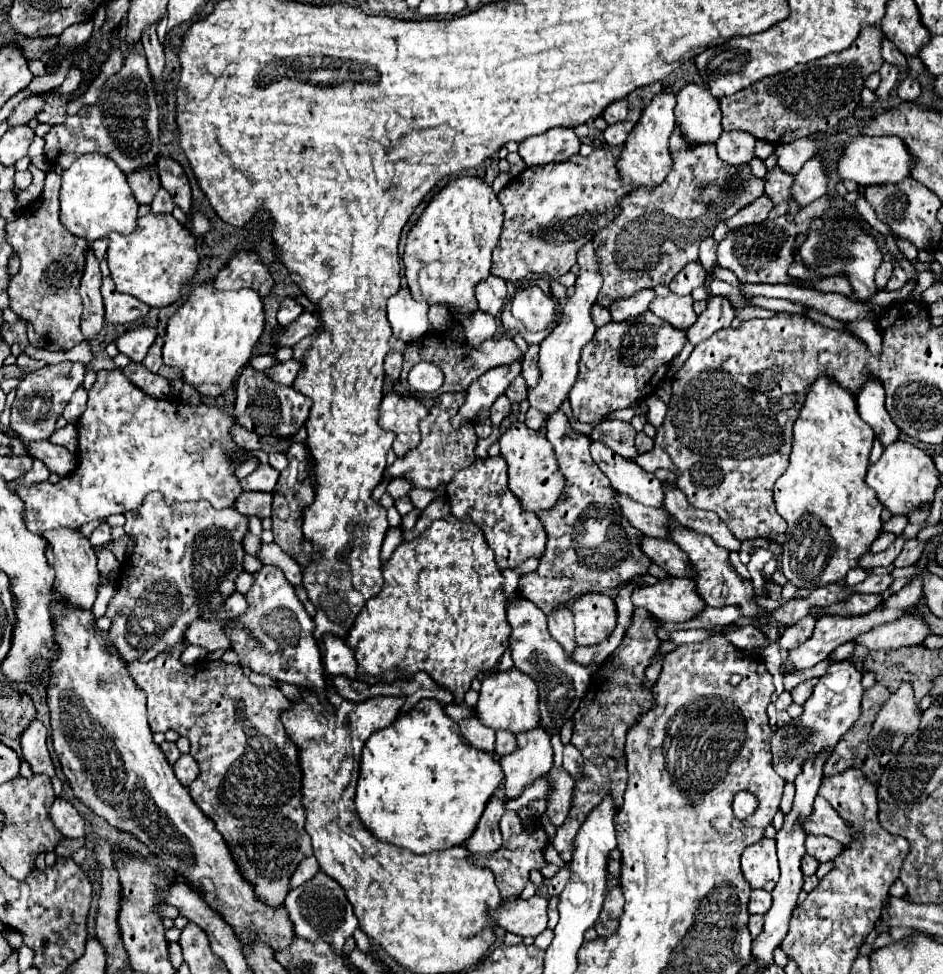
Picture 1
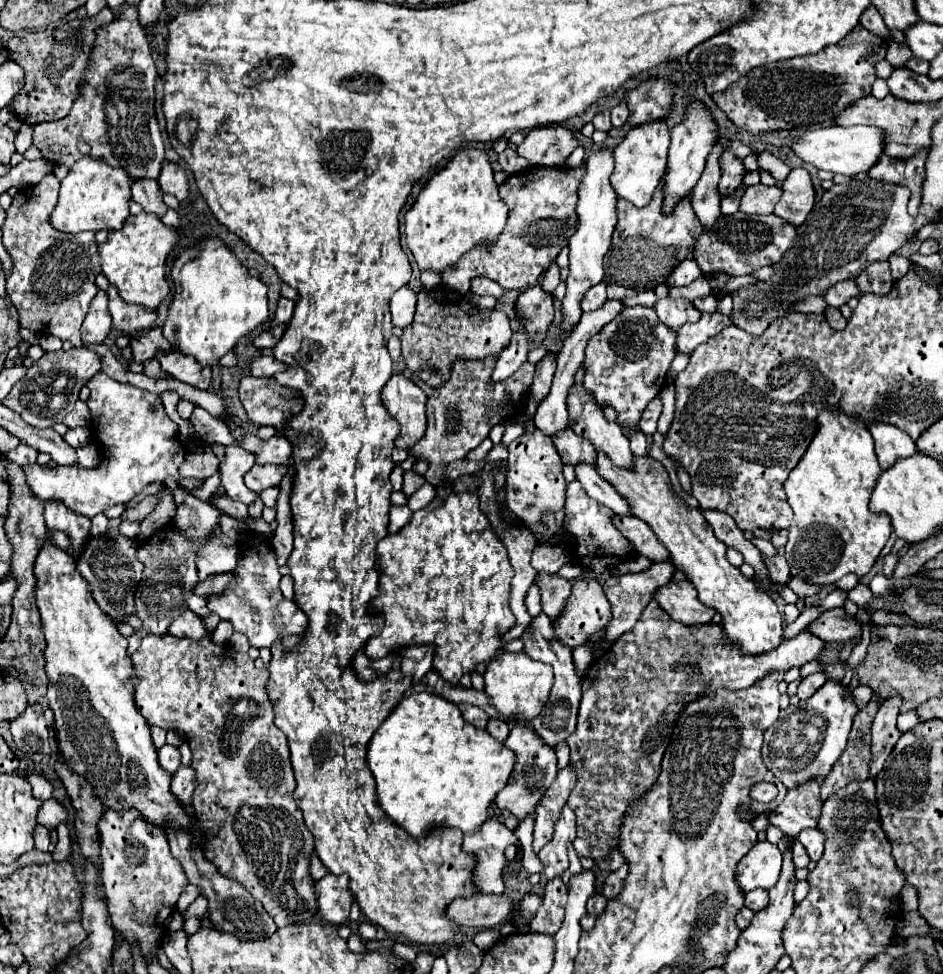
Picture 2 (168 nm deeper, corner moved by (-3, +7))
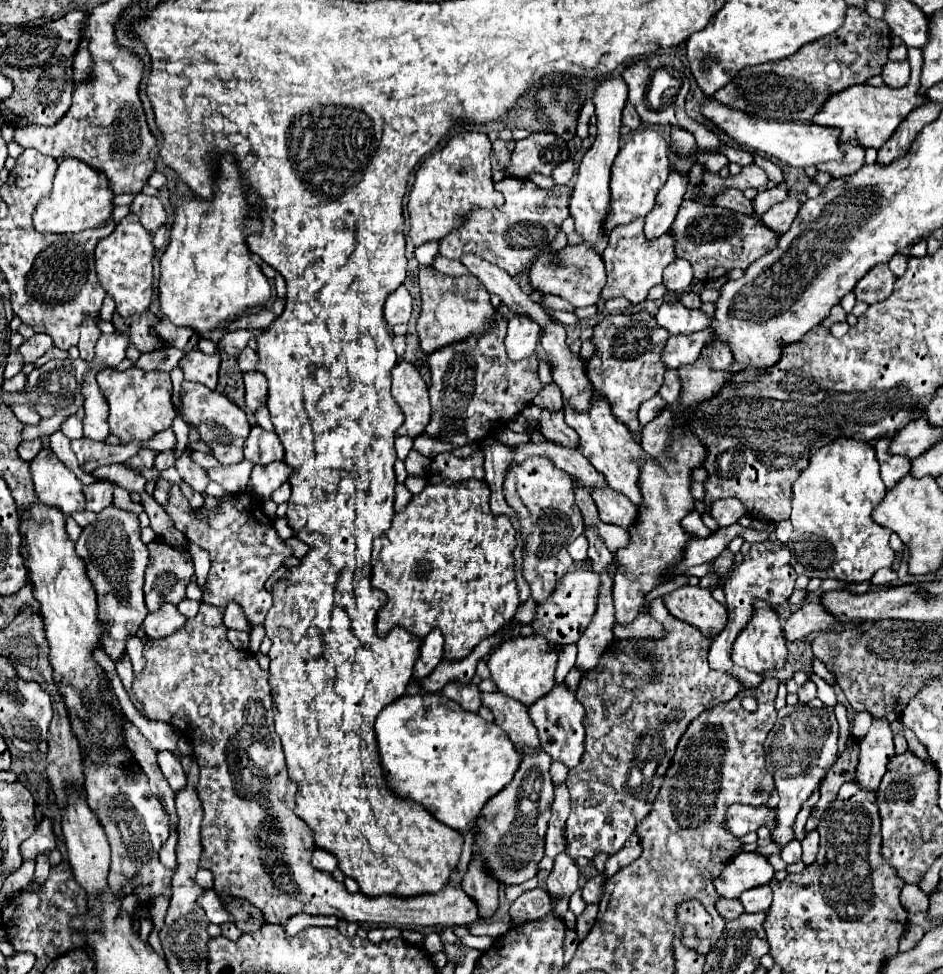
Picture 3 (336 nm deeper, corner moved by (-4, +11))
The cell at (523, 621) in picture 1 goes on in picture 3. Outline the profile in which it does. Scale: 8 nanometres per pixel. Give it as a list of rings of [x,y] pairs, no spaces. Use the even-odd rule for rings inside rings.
[[[564,683],[556,685],[554,691],[550,691],[550,695],[544,695],[542,699],[538,699],[538,703],[530,705],[528,711],[538,731],[542,751],[546,751],[552,757],[552,761],[560,761],[568,769],[574,769],[580,763],[580,757],[584,753],[584,727],[582,727],[584,707],[576,701],[574,693],[566,691]]]

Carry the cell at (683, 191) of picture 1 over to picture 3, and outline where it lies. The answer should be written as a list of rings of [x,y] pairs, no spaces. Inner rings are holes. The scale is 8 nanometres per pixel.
[[[634,221],[610,233],[608,247],[602,253],[602,259],[606,263],[606,273],[608,273],[608,281],[600,293],[602,299],[626,297],[630,303],[642,303],[648,291],[654,285],[662,283],[664,267],[676,259],[674,241],[670,239],[670,233],[666,233],[662,239],[654,239],[654,243],[646,243],[646,237],[642,235],[642,227],[644,221]]]

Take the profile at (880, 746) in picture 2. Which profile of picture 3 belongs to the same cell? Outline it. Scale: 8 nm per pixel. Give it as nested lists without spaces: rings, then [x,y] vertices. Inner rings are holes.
[[[874,719],[870,731],[860,741],[860,755],[854,781],[864,791],[878,791],[878,785],[886,773],[886,765],[892,757],[894,741],[890,723],[886,723],[886,719]]]

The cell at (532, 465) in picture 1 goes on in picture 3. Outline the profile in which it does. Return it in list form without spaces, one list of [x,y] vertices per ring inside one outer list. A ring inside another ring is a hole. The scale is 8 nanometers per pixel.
[[[526,459],[526,463],[512,467],[506,473],[504,497],[520,521],[520,537],[524,543],[522,577],[530,585],[532,599],[540,603],[540,599],[546,599],[554,591],[554,583],[568,573],[574,563],[568,545],[584,531],[584,519],[574,501],[572,477],[566,475],[566,471],[556,469],[550,459]]]

